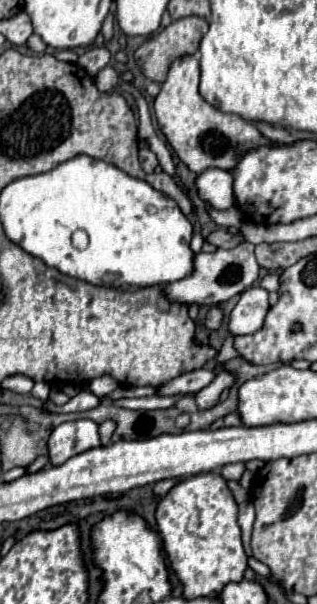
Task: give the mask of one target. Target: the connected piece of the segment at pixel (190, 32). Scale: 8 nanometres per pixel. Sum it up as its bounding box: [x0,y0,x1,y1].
[134,17,208,83]

